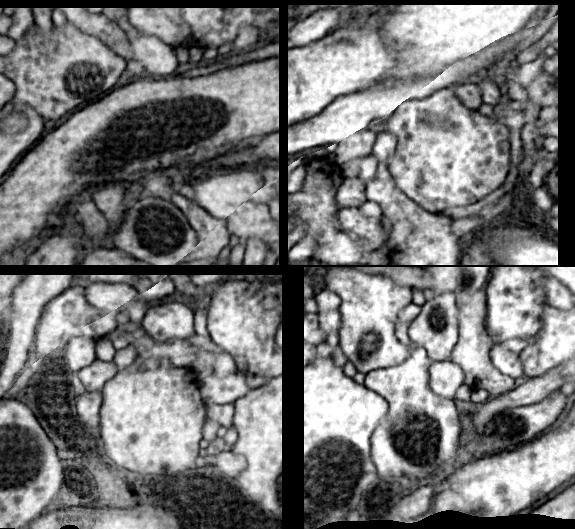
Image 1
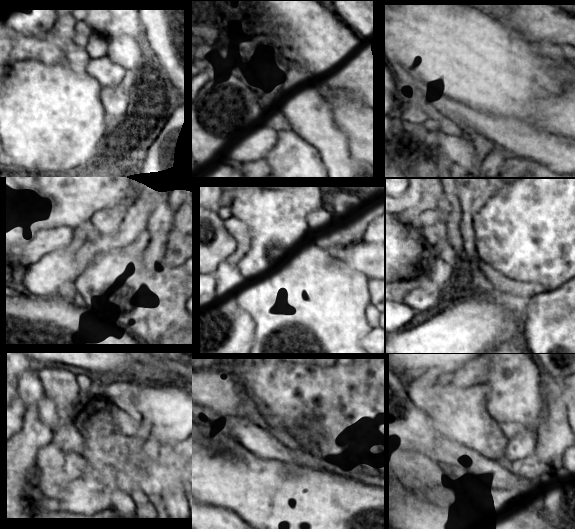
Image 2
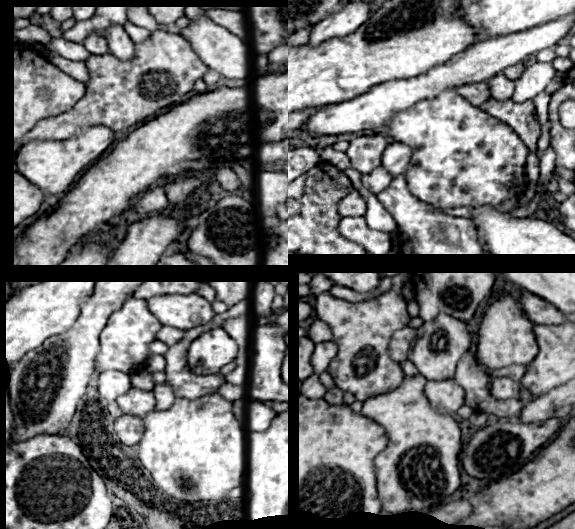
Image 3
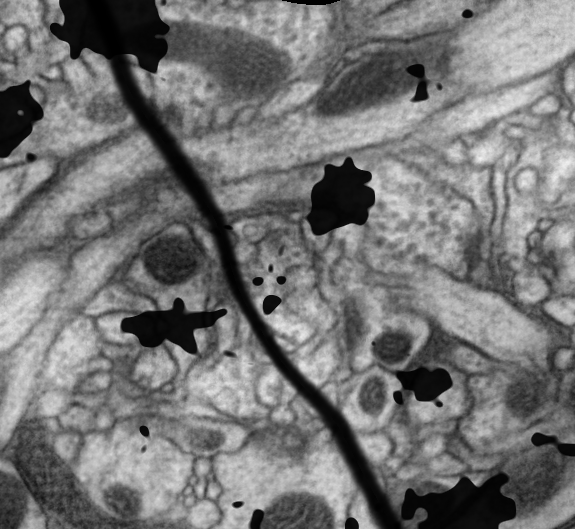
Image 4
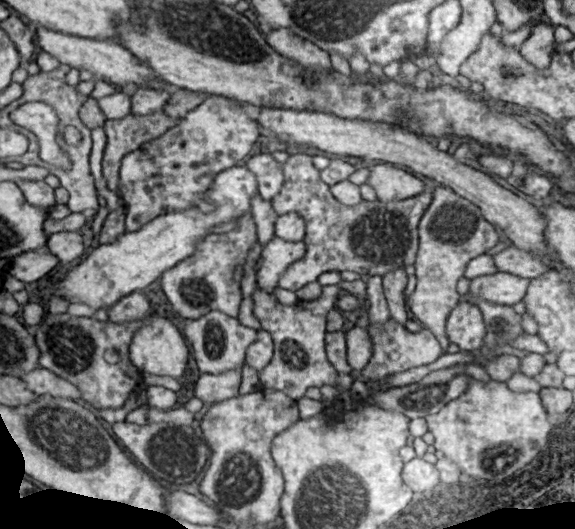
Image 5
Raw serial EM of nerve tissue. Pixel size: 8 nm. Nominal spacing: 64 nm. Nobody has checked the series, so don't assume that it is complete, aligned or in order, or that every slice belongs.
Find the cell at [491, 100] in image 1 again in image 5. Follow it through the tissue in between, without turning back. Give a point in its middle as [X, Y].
[147, 101]

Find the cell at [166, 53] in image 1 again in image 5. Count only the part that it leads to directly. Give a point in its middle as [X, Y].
[478, 15]

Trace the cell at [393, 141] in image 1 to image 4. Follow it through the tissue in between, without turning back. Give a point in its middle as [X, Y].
[350, 234]

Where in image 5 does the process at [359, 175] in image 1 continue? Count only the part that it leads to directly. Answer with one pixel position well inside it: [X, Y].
[264, 218]

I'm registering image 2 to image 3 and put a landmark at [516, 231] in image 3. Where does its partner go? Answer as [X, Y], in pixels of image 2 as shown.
[488, 308]

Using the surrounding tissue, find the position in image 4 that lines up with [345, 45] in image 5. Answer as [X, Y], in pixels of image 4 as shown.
[235, 103]

